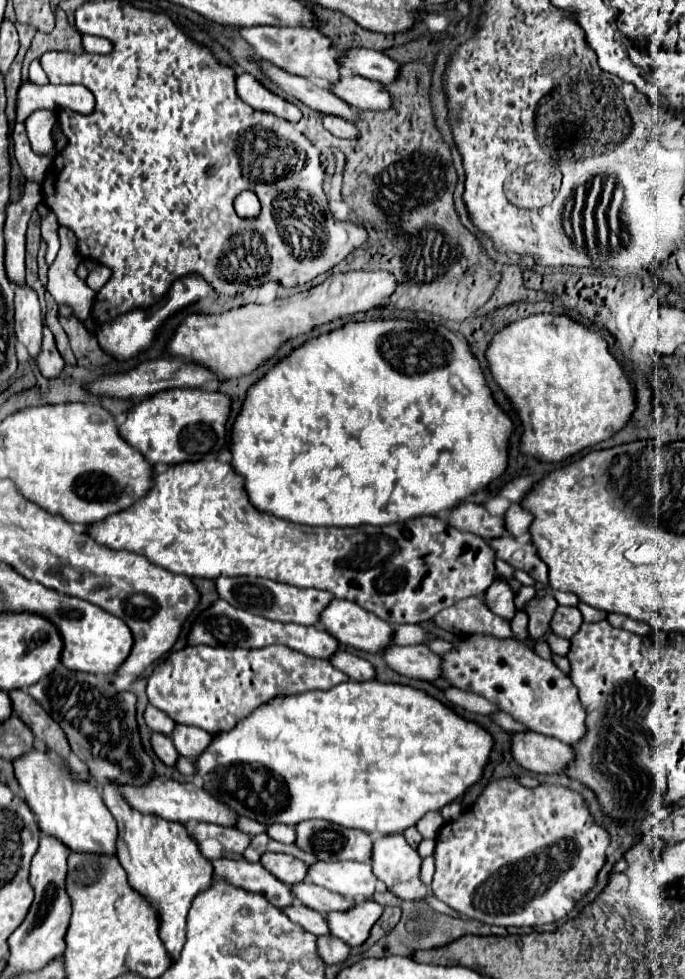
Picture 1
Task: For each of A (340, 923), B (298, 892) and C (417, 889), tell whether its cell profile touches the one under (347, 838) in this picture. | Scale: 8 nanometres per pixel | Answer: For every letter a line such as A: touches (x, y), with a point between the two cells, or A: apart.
A: apart
B: apart
C: touches (371, 850)

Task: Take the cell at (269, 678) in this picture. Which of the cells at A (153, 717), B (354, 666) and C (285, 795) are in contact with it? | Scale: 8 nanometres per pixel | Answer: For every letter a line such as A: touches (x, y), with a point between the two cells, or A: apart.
A: touches (162, 712)
B: touches (338, 670)
C: touches (281, 695)

